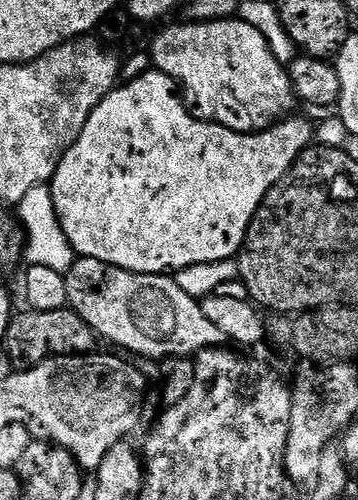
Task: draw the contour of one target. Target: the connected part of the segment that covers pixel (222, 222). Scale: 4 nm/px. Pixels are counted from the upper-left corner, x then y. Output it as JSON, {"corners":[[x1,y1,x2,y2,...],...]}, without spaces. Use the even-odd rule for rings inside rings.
{"corners":[[150,68,146,74,135,80,118,85,91,112,83,132,75,139,73,147,62,156,59,168,53,173,51,189,55,212,67,240,73,246,74,255,94,258,108,266,123,268,127,272,166,276,178,270,191,268,195,264,211,264,236,259,244,247,249,225,255,212,261,207,261,201,267,196,269,189,288,174,290,167,297,163,298,156,308,150,314,141,312,124,305,118,297,117,286,117,270,126,268,130,259,130,256,134,240,134,227,129,224,124,203,122,199,118,194,118,179,93,177,83,171,76,155,68]]}

